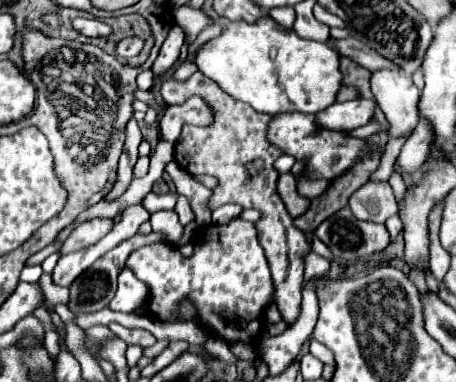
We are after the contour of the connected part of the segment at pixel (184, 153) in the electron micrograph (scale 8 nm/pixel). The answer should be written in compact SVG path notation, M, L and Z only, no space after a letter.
M194 72L190 80L184 84L174 82L174 78L168 78L162 84L162 98L168 100L186 100L194 94L204 96L206 100L212 100L212 106L216 110L216 120L208 128L198 126L184 126L182 134L176 142L174 160L184 168L188 174L210 174L220 180L218 188L214 188L208 206L214 210L224 204L240 204L242 208L256 208L262 212L262 220L256 224L260 244L266 252L272 280L274 280L274 304L278 306L282 320L290 326L300 316L300 302L302 302L302 286L304 286L304 264L302 256L310 250L304 232L298 232L294 228L294 220L290 214L286 214L286 208L278 196L276 184L278 184L278 170L274 168L276 158L280 158L284 152L280 148L274 148L266 140L266 128L274 116L258 114L254 108L250 108L244 102L234 100L226 92L214 84L214 80L202 76L200 72Z

